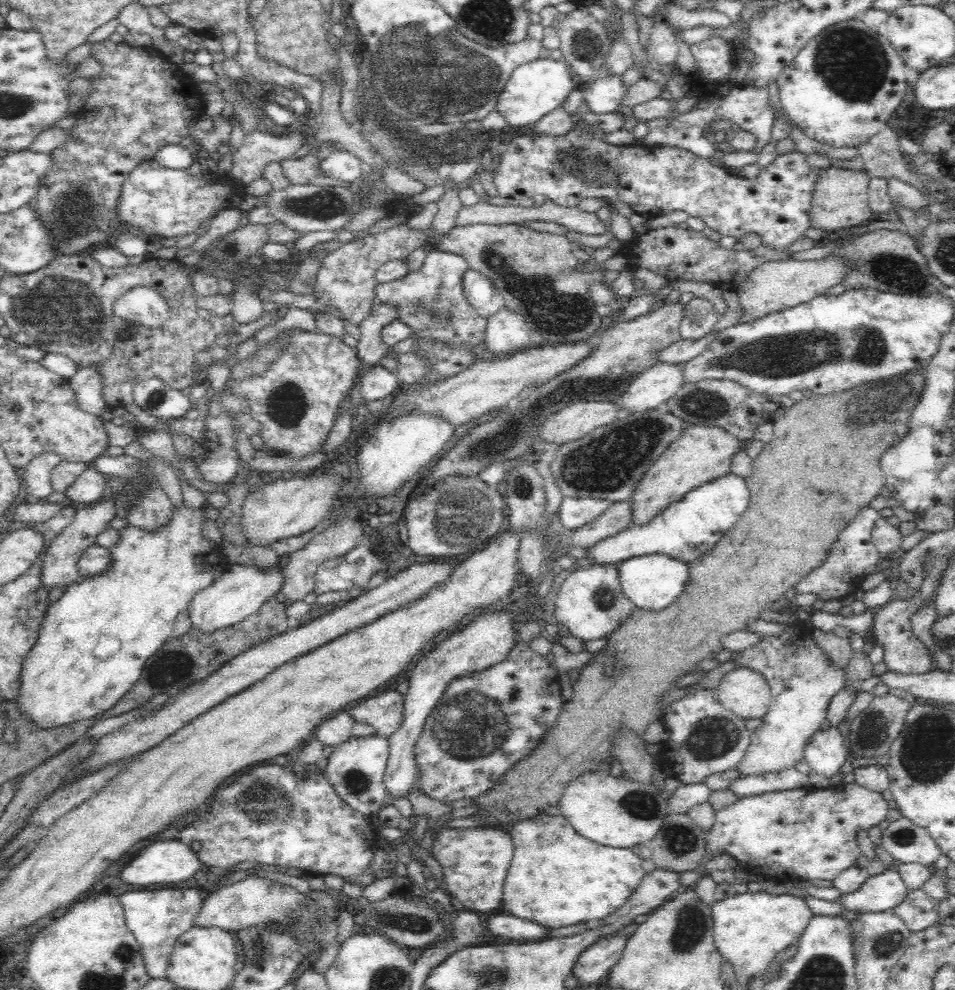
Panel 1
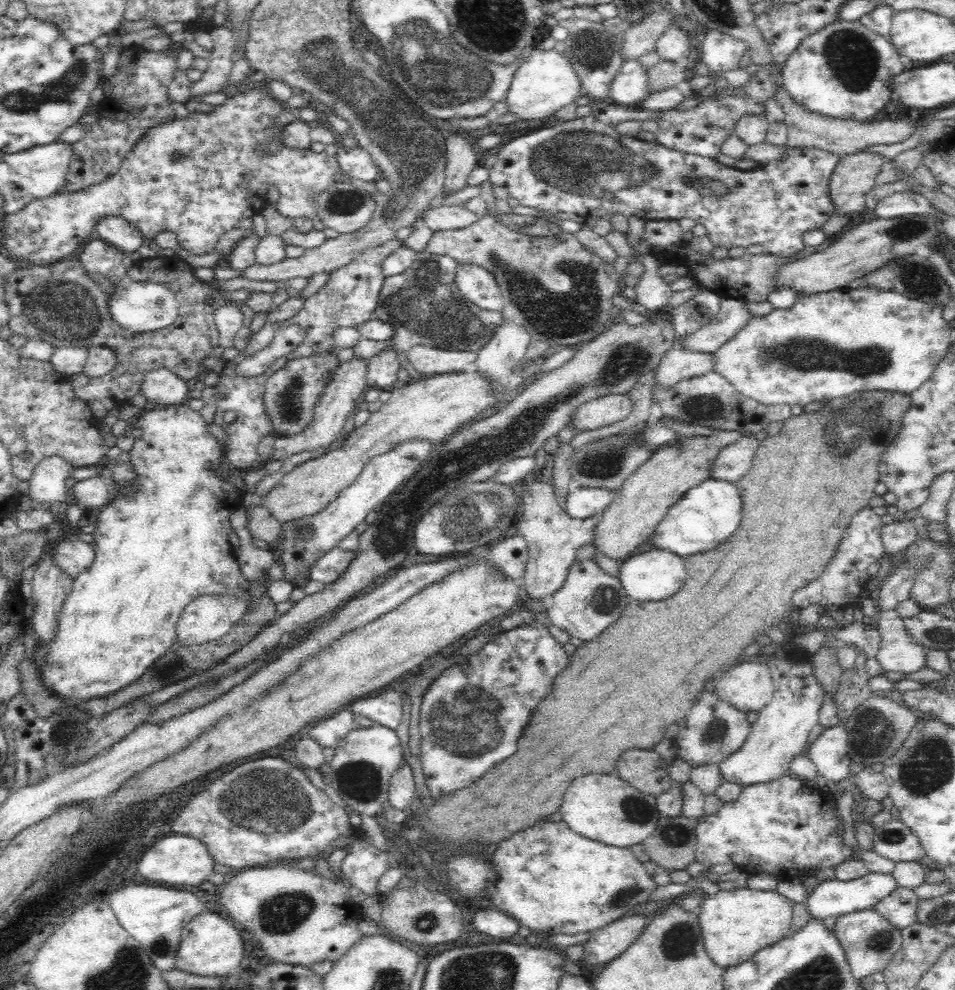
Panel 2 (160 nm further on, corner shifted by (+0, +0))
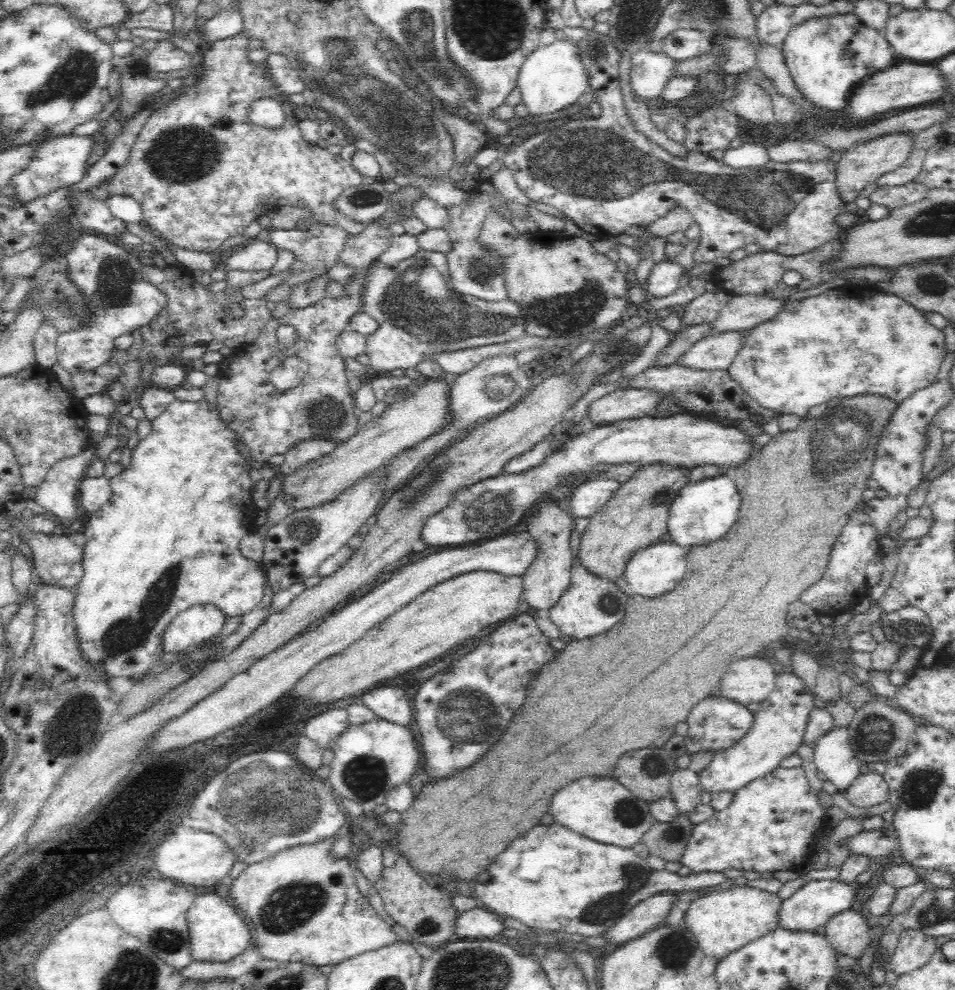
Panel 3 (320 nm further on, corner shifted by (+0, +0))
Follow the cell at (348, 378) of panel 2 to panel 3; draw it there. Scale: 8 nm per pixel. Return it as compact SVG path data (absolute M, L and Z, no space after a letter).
M322 437L299 442L296 446L290 447L288 452L285 452L284 463L279 467L281 470L279 476L294 474L301 466L330 454L337 445L334 441Z

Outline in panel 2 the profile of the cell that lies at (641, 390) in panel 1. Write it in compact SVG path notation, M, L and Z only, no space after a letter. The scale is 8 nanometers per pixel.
M683 346L667 350L657 365L656 383L659 386L674 384L693 377L702 377L715 367L715 352L694 352Z

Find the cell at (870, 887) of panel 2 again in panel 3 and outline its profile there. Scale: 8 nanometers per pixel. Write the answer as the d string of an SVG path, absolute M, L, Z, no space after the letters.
M839 878L836 880L811 880L780 902L778 927L786 930L812 931L818 926L824 925L834 914L850 909L856 892L858 892L858 883L844 883Z

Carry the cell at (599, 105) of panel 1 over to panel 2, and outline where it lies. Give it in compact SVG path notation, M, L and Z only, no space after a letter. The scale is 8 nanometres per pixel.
M625 58L612 81L609 102L624 107L635 107L635 102L644 101L650 94L647 70L638 58Z

